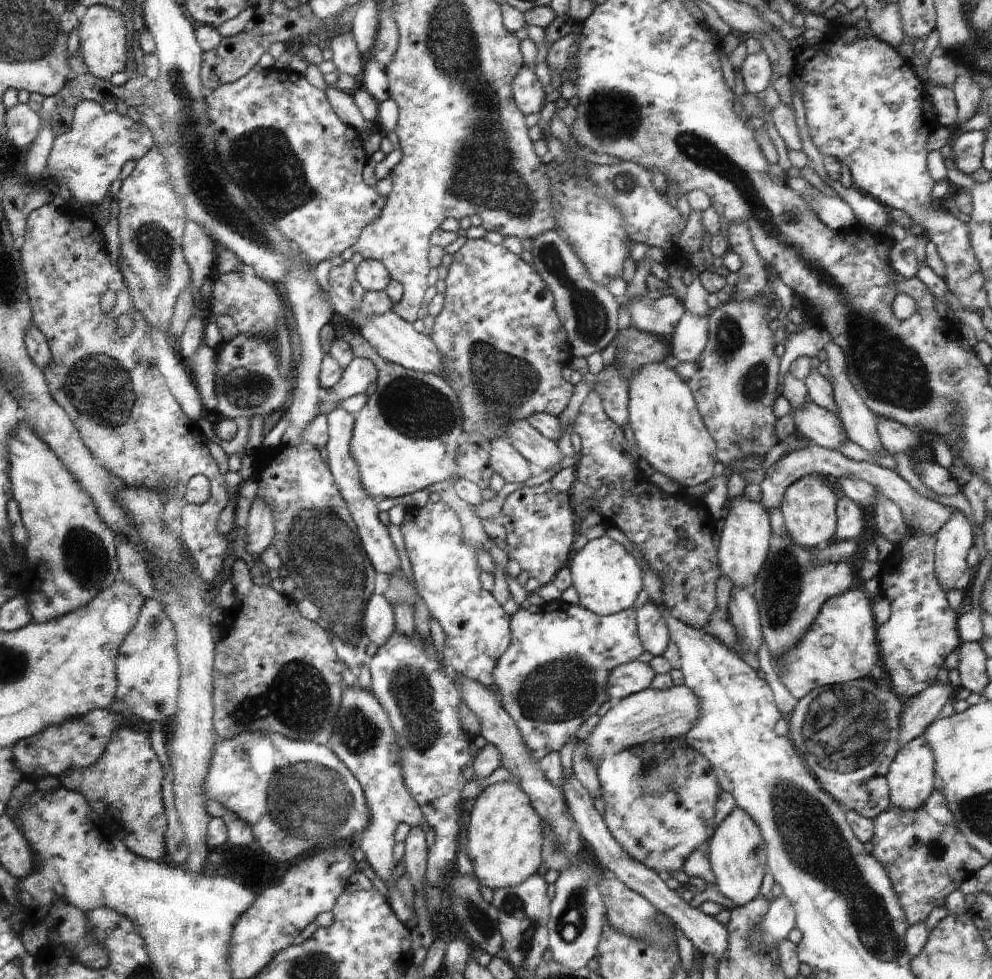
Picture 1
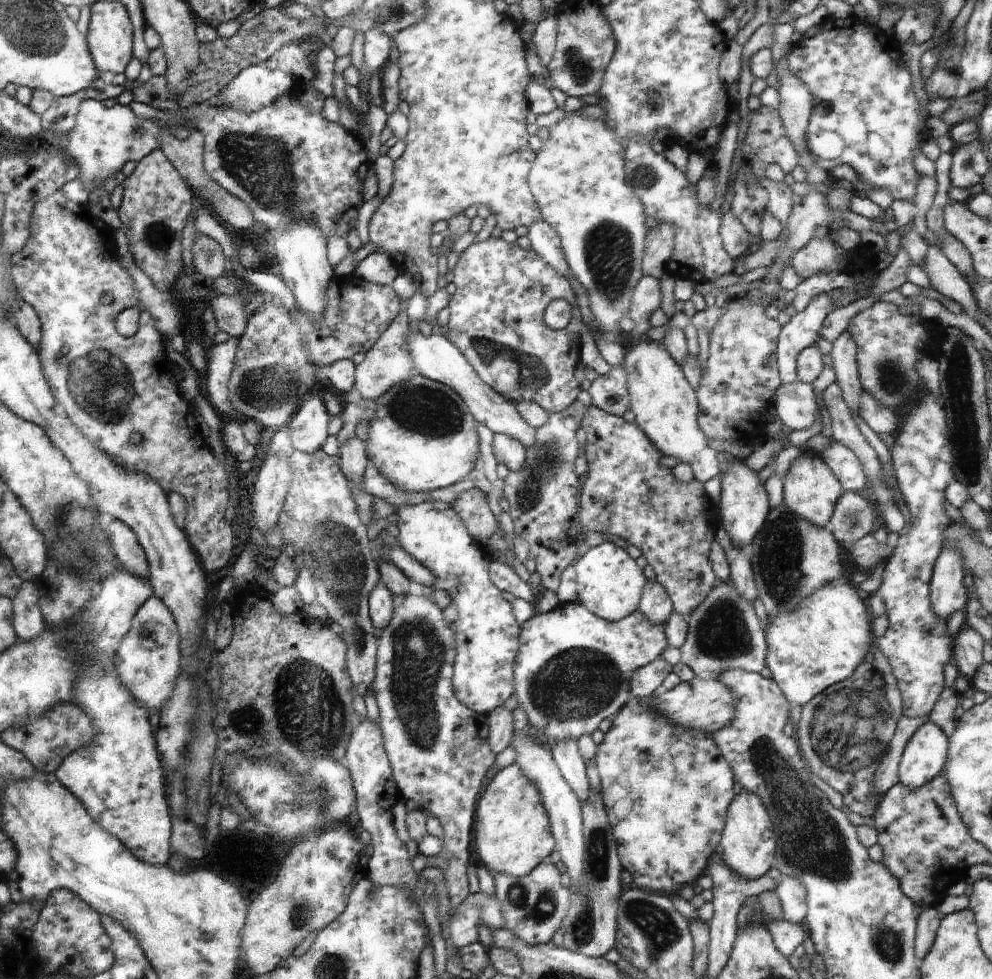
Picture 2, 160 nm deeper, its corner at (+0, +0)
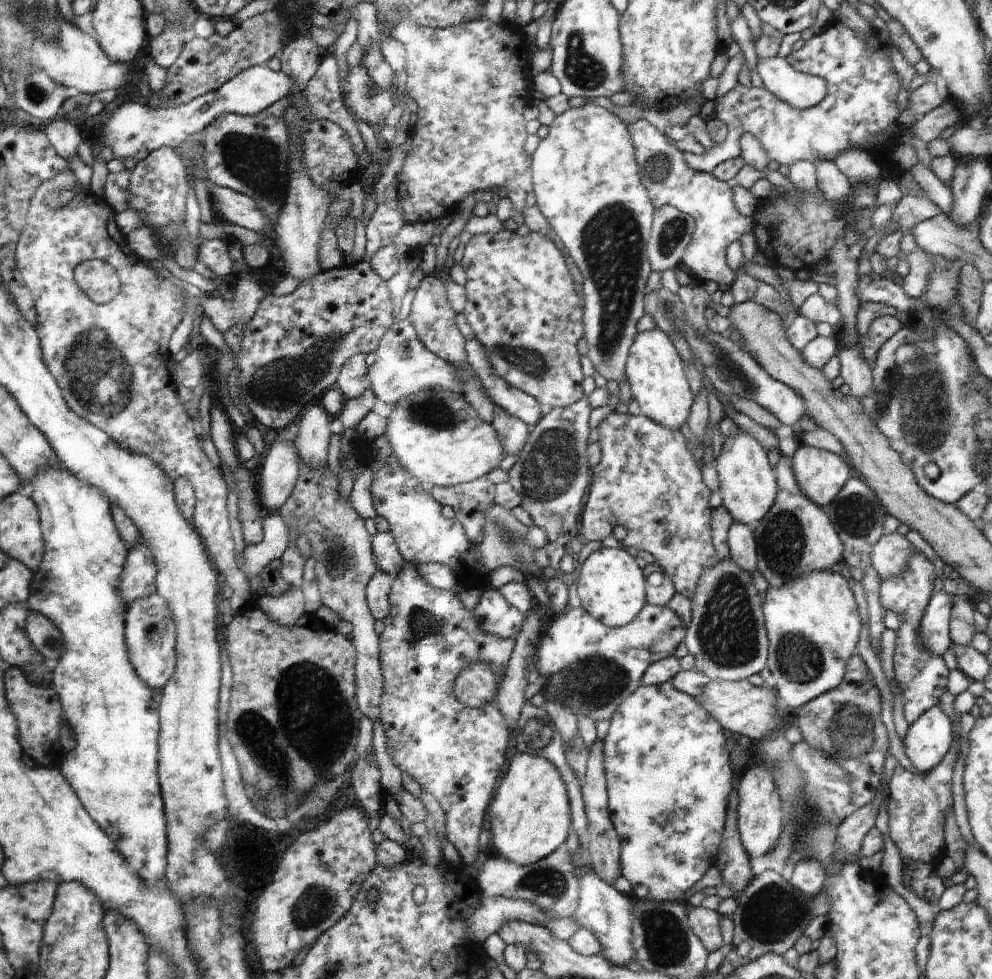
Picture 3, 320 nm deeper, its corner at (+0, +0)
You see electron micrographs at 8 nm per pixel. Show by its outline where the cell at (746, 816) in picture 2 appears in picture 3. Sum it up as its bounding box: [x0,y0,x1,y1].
[736,765,784,859]

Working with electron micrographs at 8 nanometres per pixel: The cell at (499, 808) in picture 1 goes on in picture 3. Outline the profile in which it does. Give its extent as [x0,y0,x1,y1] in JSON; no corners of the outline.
[488,753,570,866]

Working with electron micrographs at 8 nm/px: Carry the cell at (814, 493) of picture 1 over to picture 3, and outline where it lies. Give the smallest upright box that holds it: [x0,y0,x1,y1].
[791,444,855,508]

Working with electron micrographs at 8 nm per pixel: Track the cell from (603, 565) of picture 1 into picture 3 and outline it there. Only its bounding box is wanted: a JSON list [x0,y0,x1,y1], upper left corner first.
[577,548,646,628]

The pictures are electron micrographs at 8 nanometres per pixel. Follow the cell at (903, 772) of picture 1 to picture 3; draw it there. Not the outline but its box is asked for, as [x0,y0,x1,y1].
[903,705,953,773]

